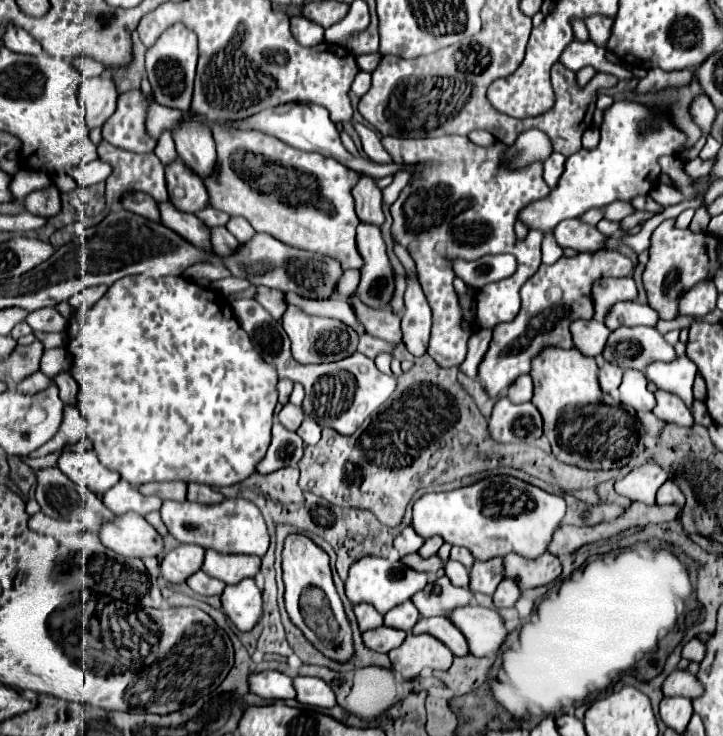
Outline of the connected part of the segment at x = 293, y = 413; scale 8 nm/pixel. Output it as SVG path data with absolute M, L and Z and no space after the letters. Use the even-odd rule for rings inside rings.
M286 403L286 405L282 407L282 411L280 411L280 423L286 425L286 429L290 429L290 431L296 431L296 429L300 427L302 419L304 419L304 411L302 411L302 407L298 407L298 405Z

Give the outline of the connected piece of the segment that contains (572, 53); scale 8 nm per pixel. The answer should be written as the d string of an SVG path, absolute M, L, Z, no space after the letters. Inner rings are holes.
M572 41L560 55L560 61L572 69L572 71L578 71L582 69L584 65L592 65L596 71L604 71L604 73L612 73L616 75L618 79L632 79L632 71L620 67L620 65L614 65L610 61L606 61L606 49L594 45L592 41L586 41L586 43L580 43L580 41Z

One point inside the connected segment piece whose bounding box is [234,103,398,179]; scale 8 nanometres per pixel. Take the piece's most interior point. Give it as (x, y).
(307, 127)

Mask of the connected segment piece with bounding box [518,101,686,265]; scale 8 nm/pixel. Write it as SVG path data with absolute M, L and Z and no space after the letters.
M618 101L604 111L604 123L600 127L602 139L596 149L578 153L566 159L566 171L548 197L526 205L518 219L528 227L544 233L542 239L542 263L550 265L562 257L562 247L554 241L554 227L564 219L584 215L588 209L606 207L614 201L630 201L636 195L648 195L652 183L656 185L660 175L658 157L674 155L684 149L684 133L678 131L668 117L648 111L644 105L632 101Z

